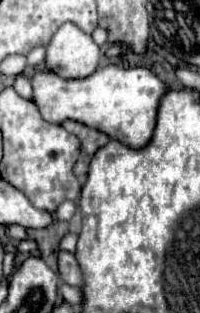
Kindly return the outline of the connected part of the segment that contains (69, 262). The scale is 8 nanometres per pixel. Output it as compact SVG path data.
M60 250L58 254L58 272L60 272L60 278L70 284L70 286L82 286L82 272L78 270L78 262L74 258L72 252L64 252Z

